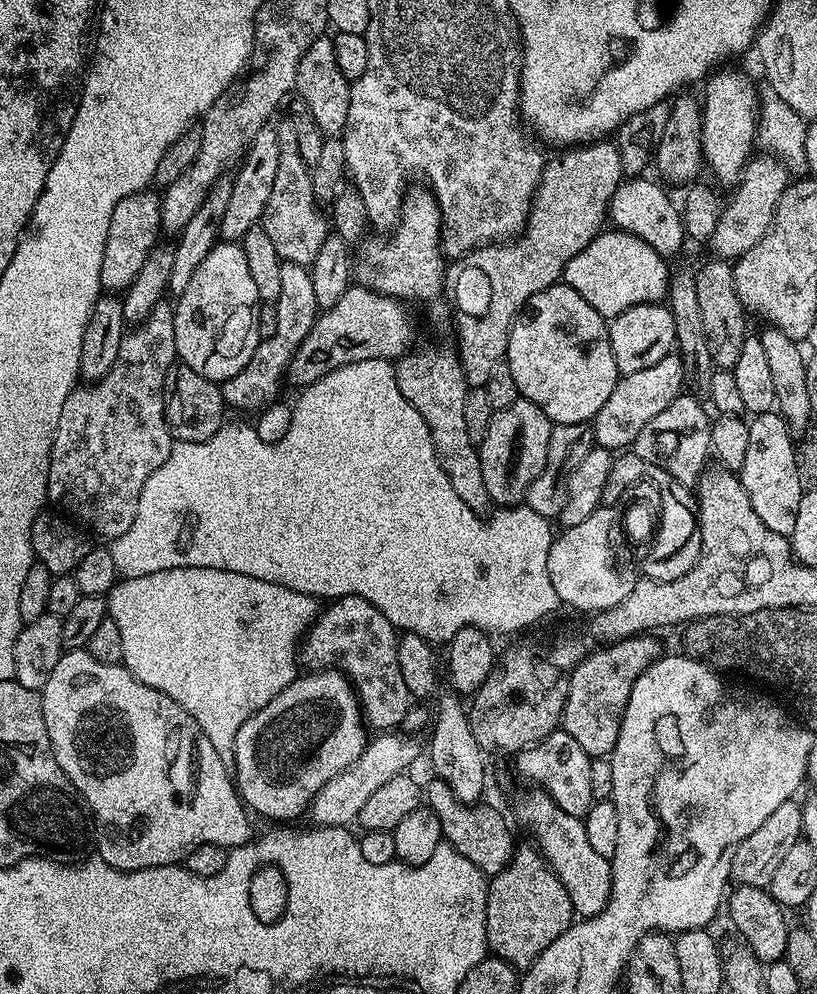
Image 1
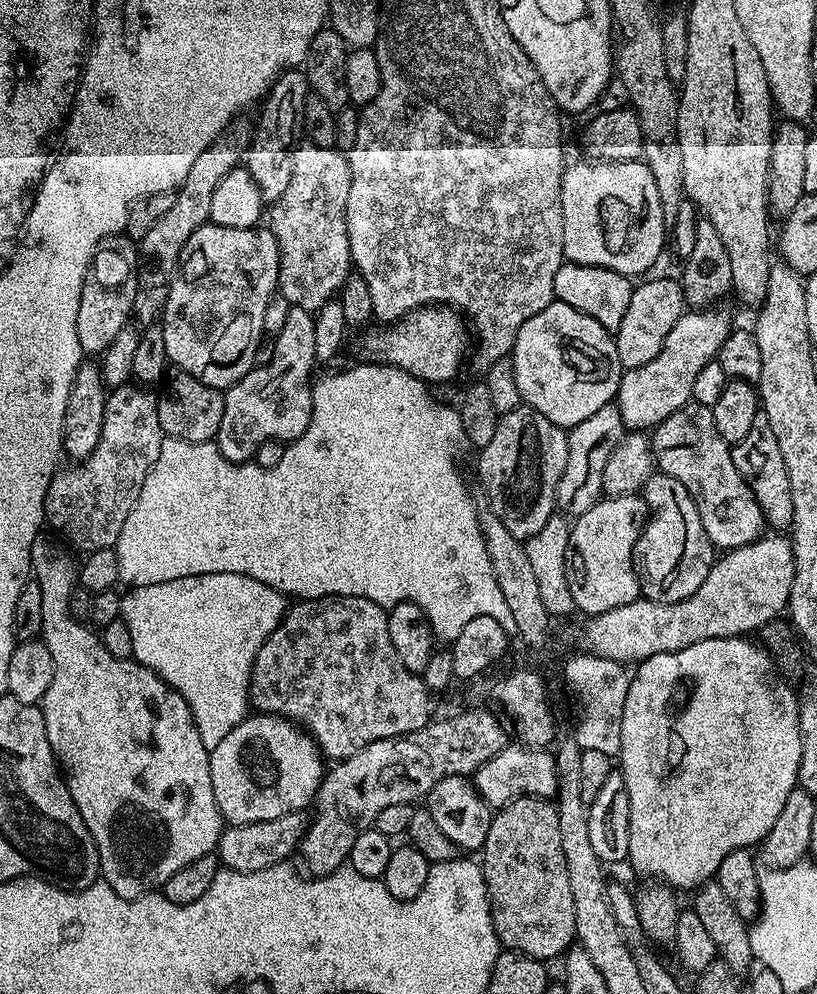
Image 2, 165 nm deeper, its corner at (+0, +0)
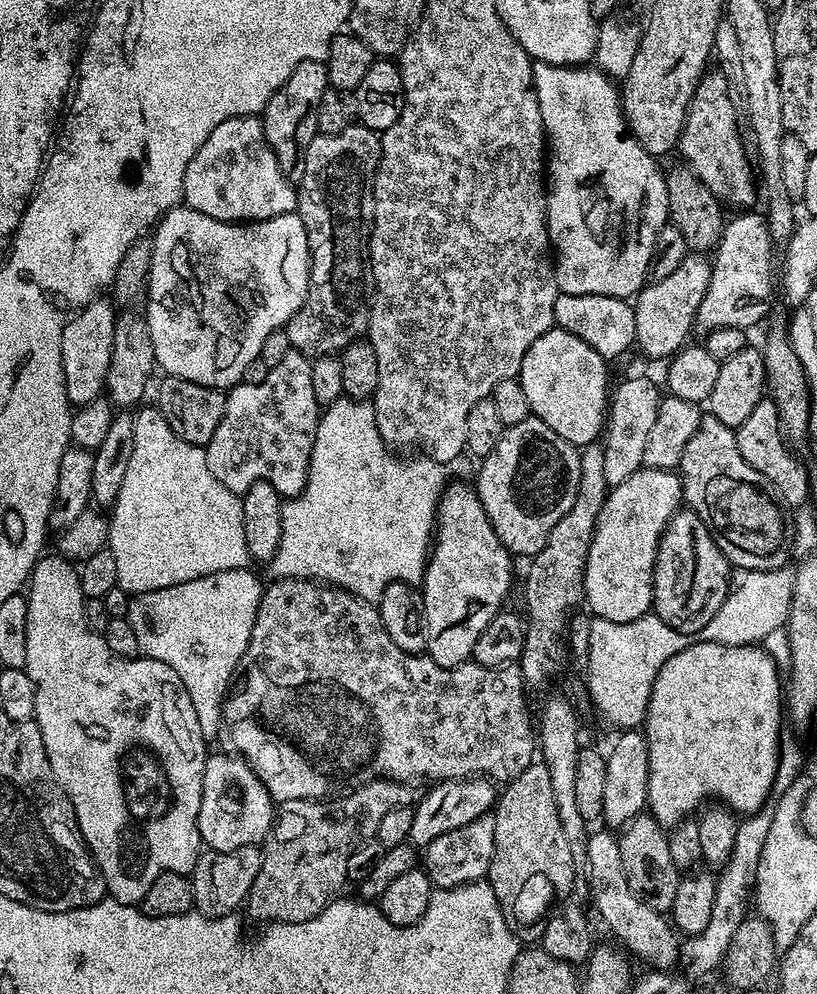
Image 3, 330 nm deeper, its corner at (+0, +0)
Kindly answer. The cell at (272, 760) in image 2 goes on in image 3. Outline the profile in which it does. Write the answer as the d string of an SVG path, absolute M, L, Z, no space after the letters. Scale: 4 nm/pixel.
M224 752L218 753L217 756L209 755L204 761L202 806L198 810L198 830L203 847L213 852L229 852L242 846L259 845L267 840L274 823L274 801L266 786L256 777L244 757Z

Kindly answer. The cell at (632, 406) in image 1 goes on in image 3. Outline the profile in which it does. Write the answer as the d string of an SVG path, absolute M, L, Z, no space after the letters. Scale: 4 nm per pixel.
M756 210L741 211L725 223L724 233L711 257L710 286L706 286L706 298L702 298L702 306L698 306L696 322L701 329L738 326L752 330L767 314L772 304L772 251L768 221Z

